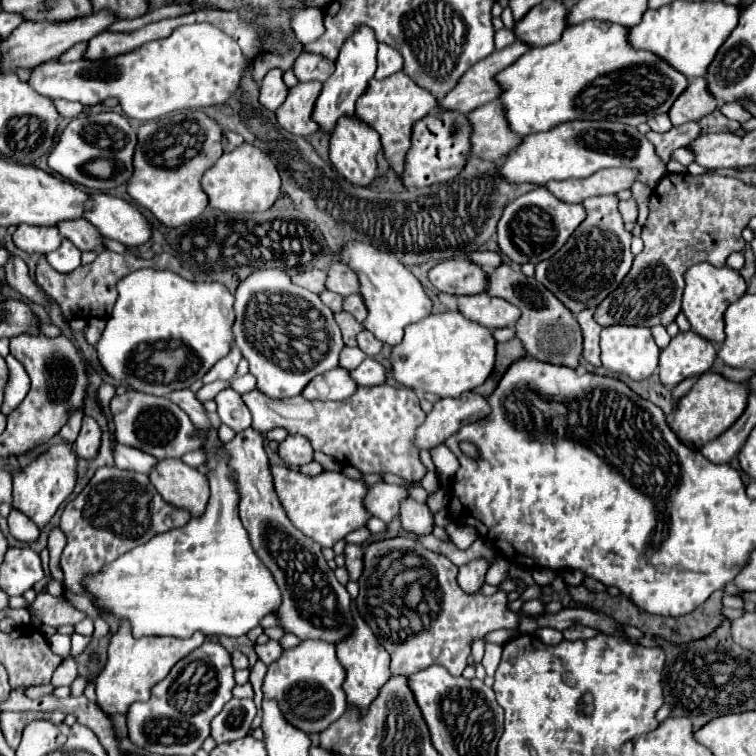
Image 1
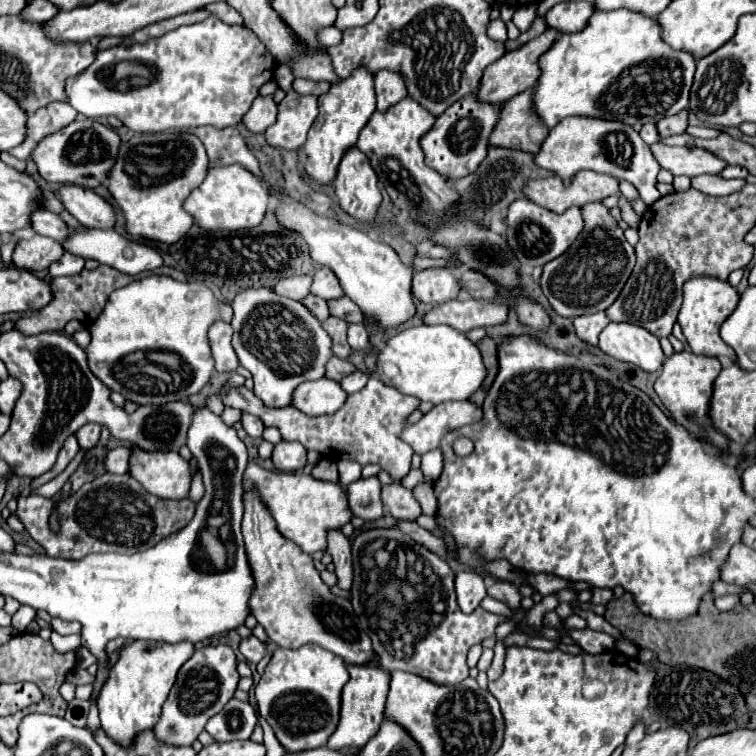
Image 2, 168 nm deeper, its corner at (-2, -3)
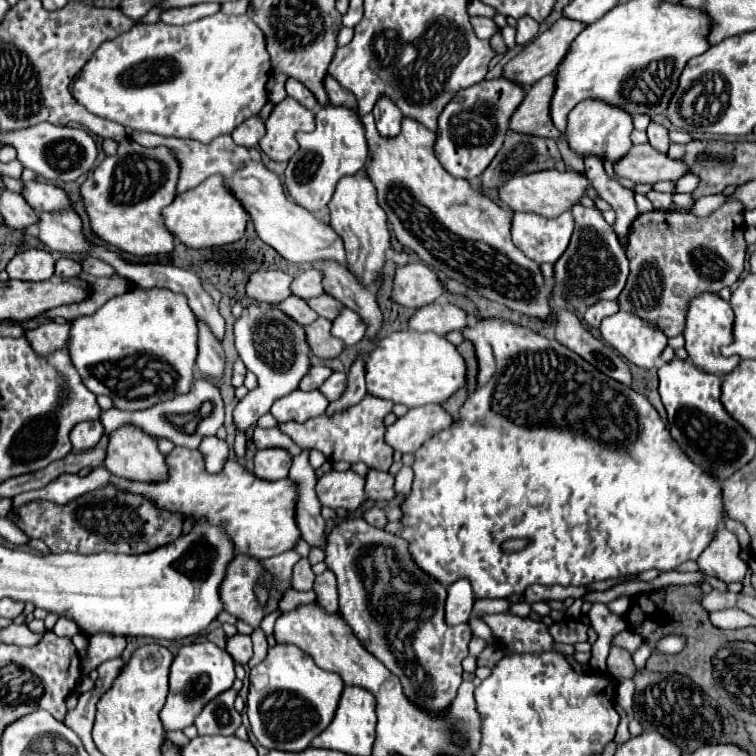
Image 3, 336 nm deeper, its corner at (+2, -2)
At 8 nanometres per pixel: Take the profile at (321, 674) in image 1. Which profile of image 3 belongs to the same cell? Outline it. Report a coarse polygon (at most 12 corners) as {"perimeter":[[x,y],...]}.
{"perimeter":[[274,646],[250,670],[250,730],[300,752],[332,722],[342,678]]}

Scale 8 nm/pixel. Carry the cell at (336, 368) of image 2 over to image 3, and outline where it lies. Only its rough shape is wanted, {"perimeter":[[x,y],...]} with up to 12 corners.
{"perimeter":[[314,366],[300,380],[300,390],[316,390],[332,374]]}

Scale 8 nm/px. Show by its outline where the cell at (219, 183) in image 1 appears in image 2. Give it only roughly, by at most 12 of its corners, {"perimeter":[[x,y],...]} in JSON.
{"perimeter":[[238,163],[184,203],[204,229],[262,223],[270,193]]}

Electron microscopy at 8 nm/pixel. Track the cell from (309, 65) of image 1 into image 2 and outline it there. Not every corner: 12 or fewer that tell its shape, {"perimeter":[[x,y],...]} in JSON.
{"perimeter":[[294,79],[292,87],[300,95],[322,95],[328,83]]}

